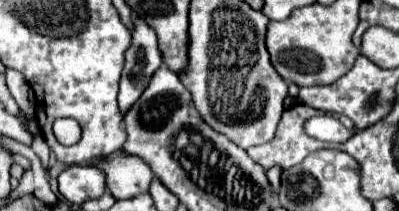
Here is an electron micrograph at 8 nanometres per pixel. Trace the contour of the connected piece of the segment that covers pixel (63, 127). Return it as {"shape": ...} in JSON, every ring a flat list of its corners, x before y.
{"shape":[[56,119,53,132,62,145,74,145,80,139,80,127,74,119]]}

